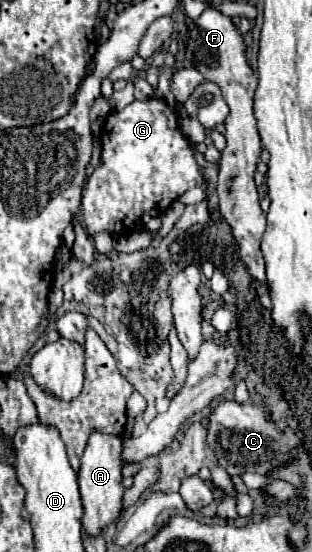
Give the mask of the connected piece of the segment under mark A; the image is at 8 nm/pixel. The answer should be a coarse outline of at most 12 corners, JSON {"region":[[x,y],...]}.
{"region":[[91,432],[81,456],[83,530],[121,514],[121,436]]}

